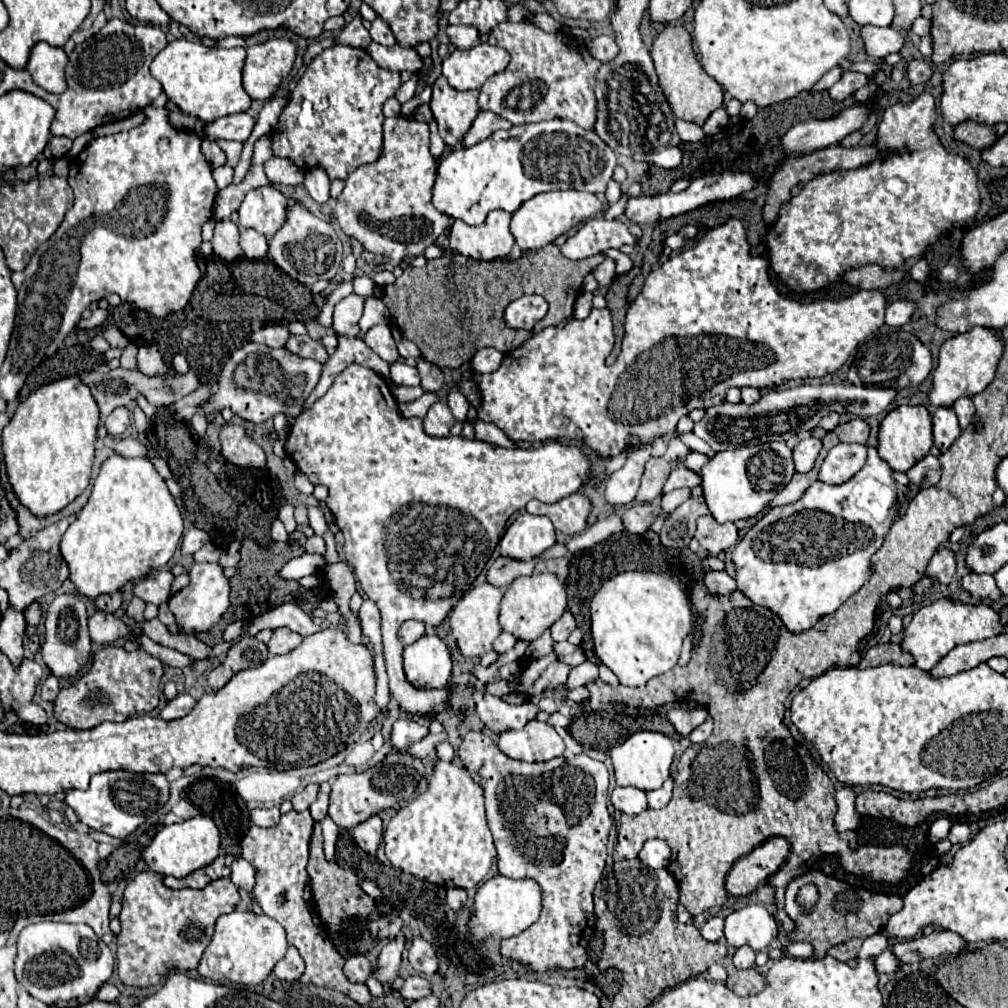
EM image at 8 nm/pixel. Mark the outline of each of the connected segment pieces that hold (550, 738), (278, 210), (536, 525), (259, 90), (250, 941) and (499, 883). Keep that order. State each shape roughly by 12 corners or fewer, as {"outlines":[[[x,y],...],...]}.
{"outlines":[[[532,719],[502,733],[498,747],[512,759],[548,761],[564,751],[548,723]],[[274,185],[252,189],[240,225],[270,239],[298,201]],[[520,513],[500,555],[530,561],[556,543],[548,517]],[[268,39],[246,47],[242,85],[268,101],[290,75],[296,45]],[[218,919],[198,973],[258,985],[284,957],[278,921]],[[532,879],[478,885],[468,929],[480,943],[528,929],[542,909]]]}

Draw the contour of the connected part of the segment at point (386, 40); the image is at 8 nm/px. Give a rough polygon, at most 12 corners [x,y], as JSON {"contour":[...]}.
{"contour":[[380,17],[372,21],[370,35],[376,43],[396,45],[396,39]]}

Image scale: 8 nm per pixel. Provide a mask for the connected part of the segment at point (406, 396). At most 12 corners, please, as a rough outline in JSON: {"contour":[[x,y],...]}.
{"contour":[[394,387],[398,403],[422,397],[422,387]]}

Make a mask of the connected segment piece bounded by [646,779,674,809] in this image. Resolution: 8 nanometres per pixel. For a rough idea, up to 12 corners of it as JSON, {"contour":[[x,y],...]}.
{"contour":[[674,781],[648,791],[648,807],[662,809],[672,797]]}

